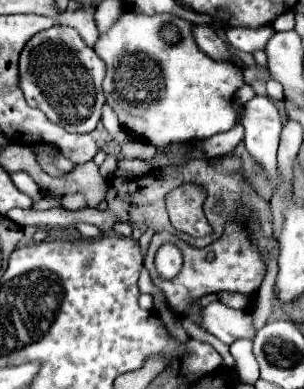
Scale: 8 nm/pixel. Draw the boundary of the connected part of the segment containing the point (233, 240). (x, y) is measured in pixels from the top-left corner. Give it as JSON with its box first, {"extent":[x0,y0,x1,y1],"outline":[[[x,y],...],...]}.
{"extent":[146,217,264,315],"outline":[[[232,217],[234,221],[230,221],[222,233],[222,237],[218,241],[214,241],[212,245],[204,247],[204,249],[194,249],[188,247],[186,251],[182,251],[184,255],[184,265],[182,271],[174,277],[174,279],[162,279],[154,267],[154,253],[160,249],[160,245],[170,243],[170,235],[168,233],[156,233],[150,241],[148,247],[148,255],[146,255],[146,269],[150,271],[150,277],[154,279],[154,283],[164,291],[167,303],[178,313],[178,315],[186,315],[192,307],[192,303],[196,299],[200,299],[202,295],[208,293],[216,293],[216,291],[238,291],[238,293],[254,293],[262,279],[264,279],[264,263],[260,261],[260,255],[256,251],[256,245],[250,243],[248,233],[244,231],[244,227],[240,225],[238,217]]]}

